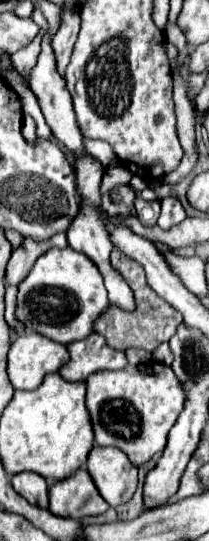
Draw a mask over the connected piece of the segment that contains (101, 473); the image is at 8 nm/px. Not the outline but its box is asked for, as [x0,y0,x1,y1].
[86,447,138,507]

